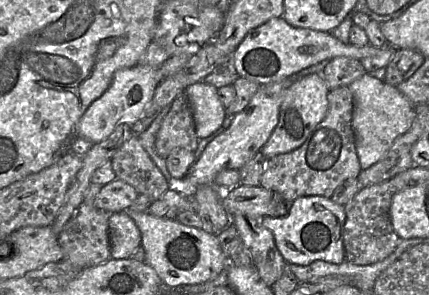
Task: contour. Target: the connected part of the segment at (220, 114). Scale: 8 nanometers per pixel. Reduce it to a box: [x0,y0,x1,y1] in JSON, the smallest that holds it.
[184,81,226,138]

